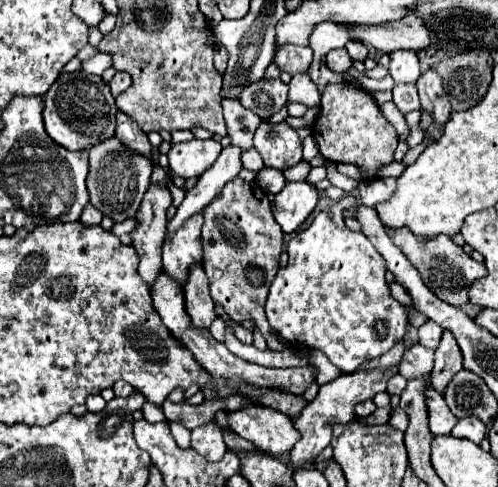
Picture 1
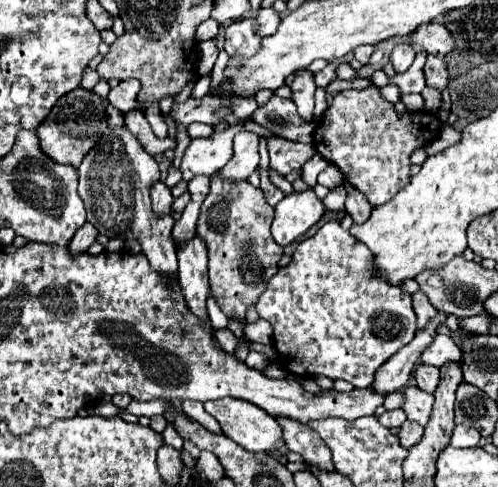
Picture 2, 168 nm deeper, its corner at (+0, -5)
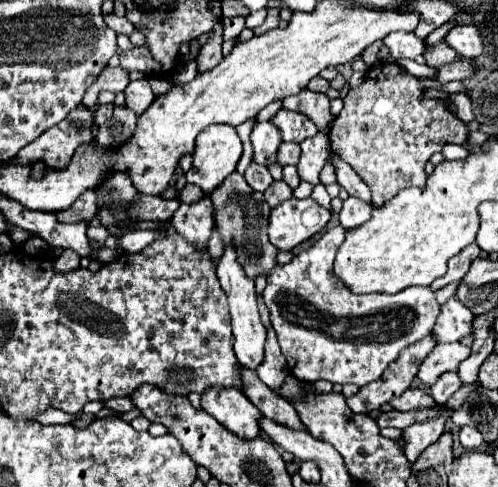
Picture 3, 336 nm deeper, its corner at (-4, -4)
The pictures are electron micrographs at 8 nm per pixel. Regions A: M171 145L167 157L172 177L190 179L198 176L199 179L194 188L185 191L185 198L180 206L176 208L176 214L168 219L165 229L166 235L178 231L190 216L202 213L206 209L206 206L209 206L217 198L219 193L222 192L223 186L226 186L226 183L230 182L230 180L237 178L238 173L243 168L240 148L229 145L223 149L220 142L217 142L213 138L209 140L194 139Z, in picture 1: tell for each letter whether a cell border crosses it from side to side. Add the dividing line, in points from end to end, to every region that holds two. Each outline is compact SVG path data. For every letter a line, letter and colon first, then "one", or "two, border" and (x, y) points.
A: two, border (223, 149), (212, 163), (198, 176)

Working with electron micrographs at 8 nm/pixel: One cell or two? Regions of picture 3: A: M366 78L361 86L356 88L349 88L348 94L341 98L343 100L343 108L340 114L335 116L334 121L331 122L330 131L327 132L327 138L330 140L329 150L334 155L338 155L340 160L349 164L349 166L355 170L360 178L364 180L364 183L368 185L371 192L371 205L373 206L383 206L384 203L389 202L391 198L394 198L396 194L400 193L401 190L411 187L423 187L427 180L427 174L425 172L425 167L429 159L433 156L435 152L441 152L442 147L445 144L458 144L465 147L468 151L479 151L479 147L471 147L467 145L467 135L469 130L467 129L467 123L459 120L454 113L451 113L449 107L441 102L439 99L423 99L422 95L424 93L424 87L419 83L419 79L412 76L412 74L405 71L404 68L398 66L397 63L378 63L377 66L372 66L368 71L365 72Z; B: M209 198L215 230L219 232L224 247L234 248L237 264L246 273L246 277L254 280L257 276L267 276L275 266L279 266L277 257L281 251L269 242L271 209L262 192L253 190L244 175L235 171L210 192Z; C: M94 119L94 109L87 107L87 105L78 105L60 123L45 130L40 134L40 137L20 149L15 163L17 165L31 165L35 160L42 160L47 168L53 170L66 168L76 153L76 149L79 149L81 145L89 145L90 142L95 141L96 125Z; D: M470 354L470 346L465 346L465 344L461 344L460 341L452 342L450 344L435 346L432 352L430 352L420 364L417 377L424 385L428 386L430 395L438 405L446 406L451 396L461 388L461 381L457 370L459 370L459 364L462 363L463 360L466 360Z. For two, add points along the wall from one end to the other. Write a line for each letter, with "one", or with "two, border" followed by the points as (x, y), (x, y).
A: one
B: one
C: one
D: two, border (456, 372), (442, 372), (429, 387)

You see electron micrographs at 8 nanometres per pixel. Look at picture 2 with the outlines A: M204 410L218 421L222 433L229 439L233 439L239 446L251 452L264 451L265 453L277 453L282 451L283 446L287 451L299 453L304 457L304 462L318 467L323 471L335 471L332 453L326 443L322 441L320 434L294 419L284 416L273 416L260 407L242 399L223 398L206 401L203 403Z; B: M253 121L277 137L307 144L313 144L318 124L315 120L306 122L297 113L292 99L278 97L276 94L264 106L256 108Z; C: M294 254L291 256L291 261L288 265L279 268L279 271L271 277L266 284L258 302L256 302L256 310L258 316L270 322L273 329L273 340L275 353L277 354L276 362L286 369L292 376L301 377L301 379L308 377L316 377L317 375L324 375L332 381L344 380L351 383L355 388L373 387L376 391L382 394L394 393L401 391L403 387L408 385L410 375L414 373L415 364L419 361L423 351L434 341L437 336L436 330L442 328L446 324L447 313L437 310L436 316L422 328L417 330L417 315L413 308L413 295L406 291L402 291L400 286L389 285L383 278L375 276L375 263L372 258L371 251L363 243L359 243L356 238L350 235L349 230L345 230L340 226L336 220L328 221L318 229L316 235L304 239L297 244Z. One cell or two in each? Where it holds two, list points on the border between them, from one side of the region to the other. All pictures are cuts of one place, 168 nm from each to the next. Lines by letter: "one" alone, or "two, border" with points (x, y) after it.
A: two, border (275, 416), (274, 419), (281, 428), (281, 438), (285, 445)
B: one
C: two, border (417, 330), (407, 343), (374, 372), (371, 386)

